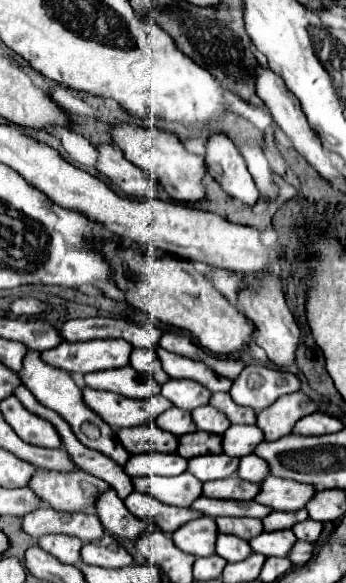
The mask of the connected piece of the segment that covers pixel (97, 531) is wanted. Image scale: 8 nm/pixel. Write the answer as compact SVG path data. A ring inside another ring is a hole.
M48 504L36 508L34 512L28 512L22 518L22 530L32 538L44 534L70 534L70 536L78 536L84 544L104 536L102 522L98 520L96 514L58 512Z

